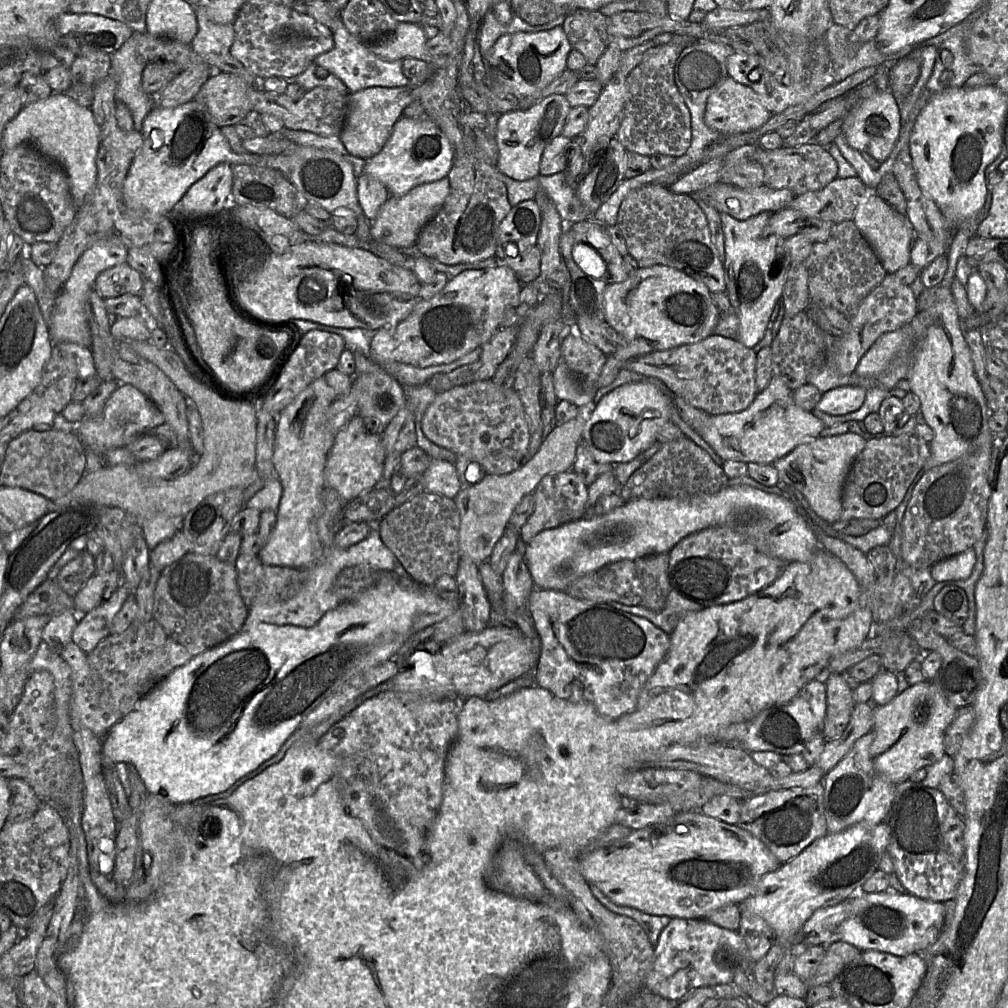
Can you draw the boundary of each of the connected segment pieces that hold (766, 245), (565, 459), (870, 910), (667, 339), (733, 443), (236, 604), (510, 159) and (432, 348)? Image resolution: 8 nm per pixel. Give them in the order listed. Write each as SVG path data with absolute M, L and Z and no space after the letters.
M761 212L746 220L737 220L720 213L724 232L725 261L723 263L727 296L739 319L738 341L754 348L763 338L775 304L783 294L791 265L785 249L785 239L776 235L764 236L772 212Z
M580 409L575 418L558 424L549 435L544 437L537 453L519 469L504 475L486 474L477 484L461 487L454 499L460 516L458 547L461 554L468 556L477 565L488 561L495 545L507 528L514 509L522 498L533 493L544 476L572 471L577 446L582 440L587 411Z
M889 888L879 893L859 891L850 897L849 915L837 929L837 940L849 943L860 951L874 950L900 957L923 953L938 939L945 916L945 906L940 902L924 900L909 893L891 892Z
M663 265L638 268L620 283L608 284L603 296L605 320L625 338L625 345L611 356L627 362L628 360L651 353L692 344L714 333L720 313L713 302L708 287L675 268Z
M773 375L769 385L757 393L748 408L740 412L710 415L703 428L696 432L723 461L773 464L803 442L818 438L825 428L821 419L795 404L792 392L782 379Z
M188 552L160 572L154 592L153 618L165 633L185 647L192 657L224 643L237 634L244 625L248 612L249 607L240 595L235 566L220 561L217 556Z
M553 94L525 110L509 111L500 115L496 128L498 170L515 180L523 181L539 173L541 156L545 147L561 134L571 109L565 95Z
M506 266L463 271L450 279L431 299L418 301L413 311L398 324L379 329L370 343L370 358L380 362L380 366L389 362L401 362L427 367L453 362L481 347L500 330L505 312L519 297L521 285L515 273Z

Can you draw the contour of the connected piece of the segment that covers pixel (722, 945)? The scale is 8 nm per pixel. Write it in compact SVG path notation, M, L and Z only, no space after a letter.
M673 917L654 946L646 987L658 996L678 1001L695 988L731 984L737 969L753 969L755 963L737 931L730 931L705 919Z

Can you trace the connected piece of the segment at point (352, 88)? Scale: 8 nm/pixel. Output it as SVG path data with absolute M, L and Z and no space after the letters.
M339 17L338 26L333 33L334 47L315 57L313 62L339 78L350 93L369 87L396 88L410 85L410 80L403 74L402 60L387 61L376 56L370 47L351 35Z

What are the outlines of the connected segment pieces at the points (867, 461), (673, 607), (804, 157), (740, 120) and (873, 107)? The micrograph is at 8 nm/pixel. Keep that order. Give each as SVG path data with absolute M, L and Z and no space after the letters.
M901 434L868 440L846 477L840 520L882 520L902 502L909 485L929 456L929 443L916 435Z
M675 591L670 592L667 597L666 605L660 612L651 611L643 605L625 606L616 602L606 604L610 604L619 610L646 619L669 635L686 614L707 608L699 603L685 599Z
M808 143L794 148L767 150L760 148L753 160L764 170L764 185L773 189L788 189L796 196L824 188L837 177L838 165L827 149L817 143Z
M728 77L708 97L704 120L723 135L736 135L757 130L771 116L751 88Z
M890 90L877 91L872 96L861 100L849 110L843 119L843 133L853 149L865 152L879 163L891 154L900 134L900 110Z

